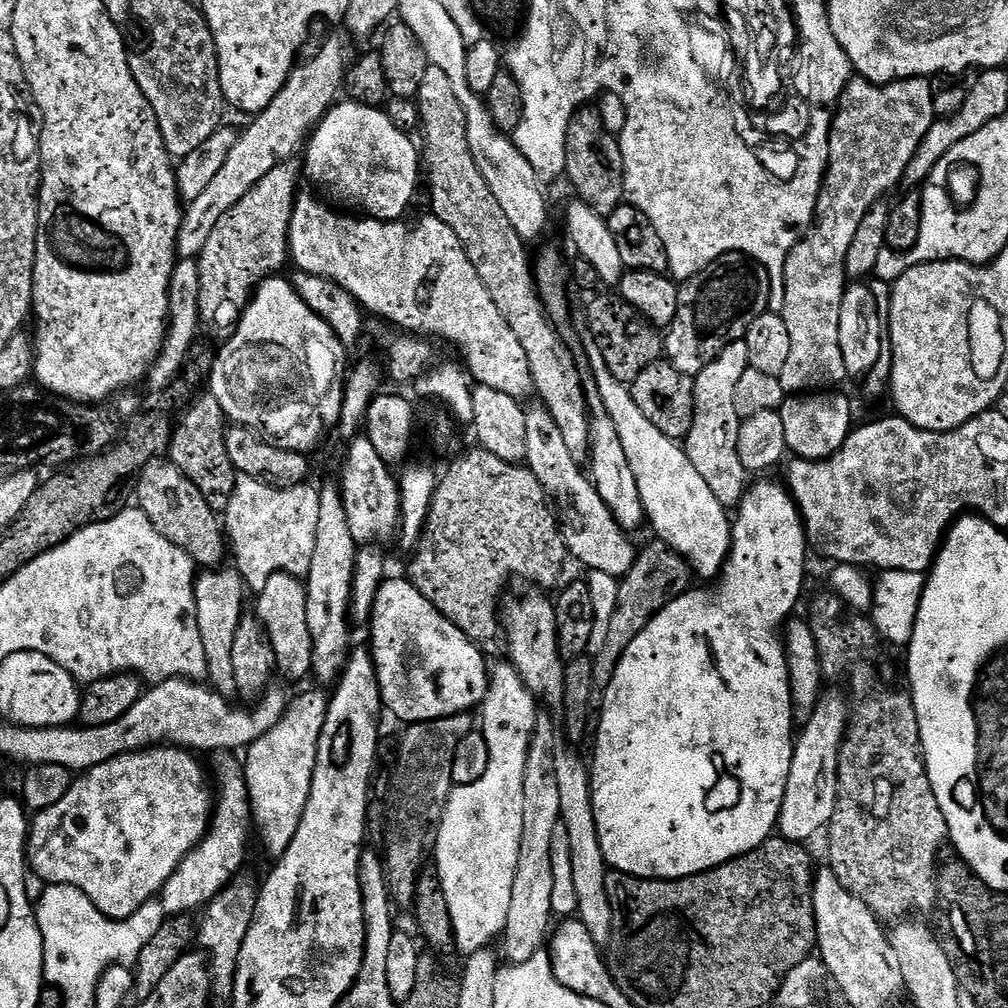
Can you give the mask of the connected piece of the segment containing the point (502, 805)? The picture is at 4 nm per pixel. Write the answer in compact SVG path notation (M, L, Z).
M511 662L503 663L491 669L488 692L484 695L482 705L482 731L486 746L490 746L490 766L486 766L486 774L482 774L478 782L457 784L453 787L446 802L446 810L442 814L434 849L434 872L440 879L447 906L450 907L456 951L465 957L495 945L495 940L497 943L503 937L506 914L510 914L514 875L518 870L518 846L522 842L522 778L526 778L526 754L530 750L530 738L534 734L538 700L522 682L516 667Z

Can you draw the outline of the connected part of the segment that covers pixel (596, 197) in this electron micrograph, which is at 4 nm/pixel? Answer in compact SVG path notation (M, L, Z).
M596 106L577 109L566 130L566 180L576 187L575 195L589 204L596 213L608 217L620 204L625 203L624 159L619 139L602 124Z

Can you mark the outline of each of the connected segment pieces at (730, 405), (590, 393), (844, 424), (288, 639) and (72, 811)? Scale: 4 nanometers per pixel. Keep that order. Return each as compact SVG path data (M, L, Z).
M742 339L726 346L706 370L702 370L694 378L694 422L690 426L690 434L686 438L686 451L690 462L694 462L694 470L702 474L706 486L714 493L714 498L722 502L725 508L732 510L739 505L740 499L750 487L750 474L742 466L742 458L738 458L738 434L742 417L734 410L734 386L738 386L742 374L749 367L746 342Z
M595 383L584 384L584 396L588 400L588 414L590 416L590 479L598 490L602 502L608 504L612 517L619 522L625 532L632 534L641 523L645 523L644 507L638 494L638 482L634 482L634 470L630 470L630 462L626 458L626 450L622 446L622 438L618 438L618 426L614 426L614 418L604 405L600 397L600 389Z
M838 390L792 394L779 408L789 451L799 459L825 460L845 444L853 427L852 404Z
M285 572L273 574L255 597L254 614L266 626L266 634L270 634L270 646L274 646L279 675L288 680L304 680L312 676L314 642L310 638L310 622L306 622L307 597L305 581Z
M157 746L145 748L143 752L128 752L110 762L102 762L102 766L94 766L87 772L77 775L72 781L70 790L66 790L66 798L62 798L62 802L54 802L54 806L37 812L31 817L26 853L26 860L31 871L33 868L42 879L48 880L44 882L75 882L76 888L82 890L82 894L86 894L86 898L90 898L94 906L98 906L103 916L108 916L112 920L130 918L130 914L137 912L146 901L159 897L160 891L164 888L164 881L172 877L174 870L178 870L178 866L198 847L200 841L208 833L208 826L212 823L214 811L214 792L210 787L209 773L208 776L204 773L203 766L195 758L197 759L187 748Z

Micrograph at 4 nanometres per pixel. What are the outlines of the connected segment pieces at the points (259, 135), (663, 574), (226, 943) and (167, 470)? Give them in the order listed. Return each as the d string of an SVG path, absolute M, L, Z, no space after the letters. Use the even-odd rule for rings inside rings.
M340 36L330 37L309 60L301 59L297 63L282 90L278 90L274 102L270 102L266 110L255 113L253 120L256 121L245 132L241 131L237 135L234 150L230 150L230 158L226 158L222 170L214 174L210 186L206 186L206 190L202 190L202 194L198 194L198 198L194 198L184 208L180 237L176 239L181 257L199 257L200 251L206 246L206 238L210 238L210 230L218 226L218 218L245 198L274 166L293 159L297 155L295 152L305 147L321 118L337 103L349 63L348 44Z
M663 542L648 544L639 549L632 569L620 580L618 590L618 606L610 614L610 631L606 634L606 646L594 653L594 690L590 694L590 714L586 722L589 734L595 734L600 725L600 706L604 703L604 692L610 686L610 678L614 678L614 670L618 670L618 662L622 654L626 654L626 646L642 634L642 630L672 600L689 591L691 580L694 580L692 567L687 560L675 552L670 545Z
M242 870L227 888L212 899L203 912L202 920L199 919L196 928L197 945L208 955L209 968L212 972L213 995L217 1001L231 1001L233 996L233 983L236 980L238 956L241 954L242 944L246 934L253 924L254 914L257 910L259 896L258 880Z
M168 458L151 460L135 477L135 503L150 518L150 522L174 546L188 555L192 560L206 570L215 570L225 563L226 532L222 527L221 517L210 508L206 499L198 492L190 479L182 470L176 468Z

